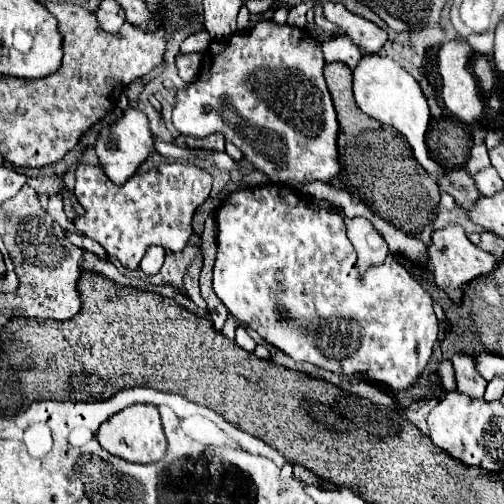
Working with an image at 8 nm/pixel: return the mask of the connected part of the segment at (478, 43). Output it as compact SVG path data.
M484 32L474 36L474 50L482 55L491 56L494 52L494 34Z

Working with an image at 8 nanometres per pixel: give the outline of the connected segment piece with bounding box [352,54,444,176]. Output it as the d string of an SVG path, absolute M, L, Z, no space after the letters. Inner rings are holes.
M362 54L360 62L356 64L352 72L352 92L358 108L372 116L374 120L394 126L412 146L416 160L424 166L424 170L430 176L444 176L444 170L438 162L434 162L428 154L426 146L426 130L430 124L430 112L426 98L422 94L420 84L414 80L414 76L396 60L380 54Z

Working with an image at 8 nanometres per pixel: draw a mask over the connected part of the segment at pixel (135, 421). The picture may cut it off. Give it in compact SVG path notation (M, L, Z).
M134 404L114 414L98 428L96 438L106 452L118 458L124 458L128 462L150 464L150 462L158 462L166 454L166 436L162 432L160 414L158 414L158 408L150 404Z

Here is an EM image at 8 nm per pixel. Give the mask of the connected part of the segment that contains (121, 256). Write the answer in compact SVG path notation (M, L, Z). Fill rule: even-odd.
M80 164L76 168L76 188L74 194L82 208L86 210L84 216L74 218L74 226L80 234L94 238L110 256L118 258L126 270L138 270L140 260L148 246L156 244L168 252L180 252L188 238L192 236L192 216L198 206L206 202L212 190L212 176L196 164L158 164L156 168L148 170L146 174L134 174L124 186L116 186L100 166Z

